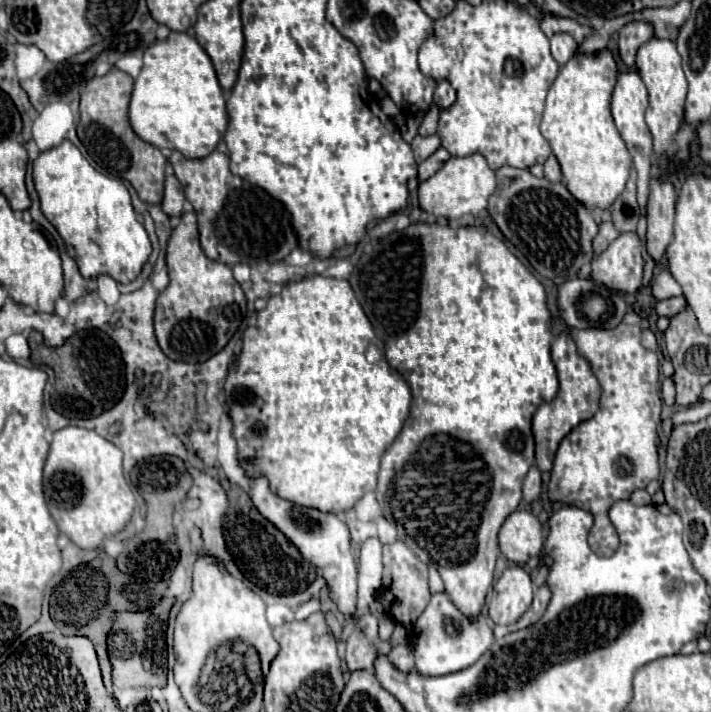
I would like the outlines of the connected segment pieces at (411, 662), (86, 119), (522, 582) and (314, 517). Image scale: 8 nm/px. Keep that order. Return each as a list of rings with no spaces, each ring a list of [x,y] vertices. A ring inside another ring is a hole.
[[[399,644],[395,646],[389,654],[387,654],[389,662],[401,670],[401,672],[411,672],[415,668],[415,658],[413,658],[413,650],[409,644]]]
[[[113,68],[105,76],[95,76],[87,82],[81,94],[81,120],[77,134],[87,148],[89,158],[109,176],[131,182],[139,198],[147,204],[159,204],[163,200],[163,182],[167,158],[151,144],[143,142],[129,124],[129,100],[133,92],[133,78]]]
[[[517,564],[507,566],[507,570],[495,582],[493,590],[495,590],[495,604],[497,604],[497,614],[493,620],[497,624],[509,626],[517,622],[533,600],[531,578]]]
[[[263,476],[249,478],[249,496],[251,496],[255,508],[271,524],[275,524],[299,548],[299,552],[305,556],[305,560],[309,560],[315,566],[317,574],[327,580],[327,584],[331,586],[331,598],[337,604],[337,608],[347,618],[353,616],[355,604],[357,604],[357,566],[355,566],[355,556],[351,550],[351,536],[349,536],[347,524],[341,518],[337,518],[335,514],[325,514],[315,508],[303,508],[289,500],[279,498],[277,494],[273,494],[269,490],[269,484]]]

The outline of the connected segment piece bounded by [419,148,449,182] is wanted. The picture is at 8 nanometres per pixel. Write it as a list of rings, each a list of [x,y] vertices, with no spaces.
[[[445,148],[435,150],[425,162],[419,164],[419,180],[423,182],[423,180],[427,180],[429,176],[433,176],[447,160],[449,160],[449,152],[447,152]]]

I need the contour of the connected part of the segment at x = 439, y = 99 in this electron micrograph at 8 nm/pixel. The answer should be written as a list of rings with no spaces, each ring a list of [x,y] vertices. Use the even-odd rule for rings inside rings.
[[[441,80],[437,90],[435,90],[435,96],[433,96],[433,102],[441,108],[441,110],[447,110],[455,104],[455,90],[451,88],[451,84],[447,80]]]

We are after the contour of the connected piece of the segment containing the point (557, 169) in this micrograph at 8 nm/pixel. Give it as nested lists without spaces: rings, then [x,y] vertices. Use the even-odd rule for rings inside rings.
[[[551,154],[545,162],[545,178],[551,180],[551,182],[561,182],[563,180],[563,174],[561,174],[561,166],[557,162],[557,158]]]

